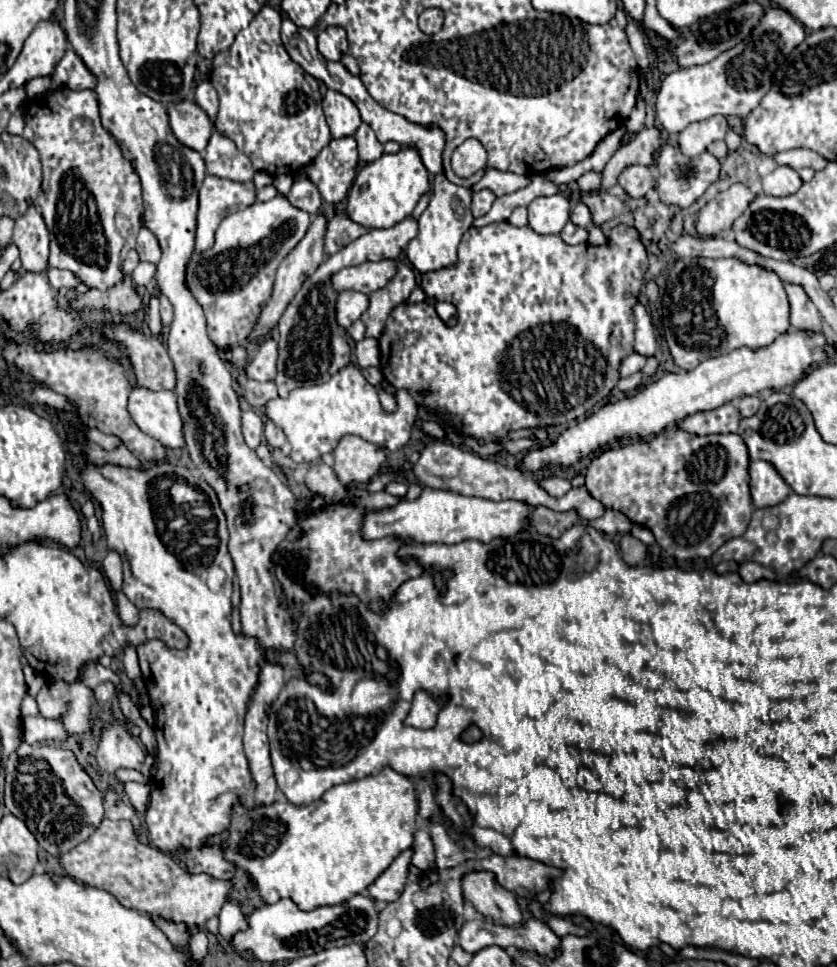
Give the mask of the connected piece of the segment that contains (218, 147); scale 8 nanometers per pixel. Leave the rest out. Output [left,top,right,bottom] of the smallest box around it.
[204,132,256,182]

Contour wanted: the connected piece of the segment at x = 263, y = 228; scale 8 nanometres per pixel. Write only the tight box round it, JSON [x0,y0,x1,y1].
[186,194,310,352]

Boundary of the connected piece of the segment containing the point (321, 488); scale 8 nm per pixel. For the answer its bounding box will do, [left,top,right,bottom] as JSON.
[306,462,346,504]

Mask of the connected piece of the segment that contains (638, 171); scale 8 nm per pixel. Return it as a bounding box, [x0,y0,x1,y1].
[618,166,656,198]

